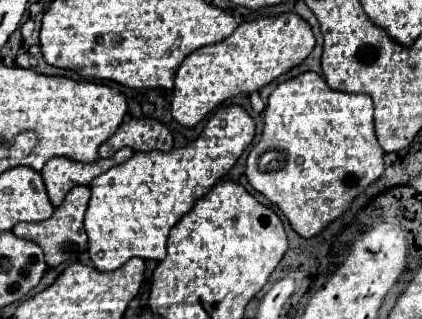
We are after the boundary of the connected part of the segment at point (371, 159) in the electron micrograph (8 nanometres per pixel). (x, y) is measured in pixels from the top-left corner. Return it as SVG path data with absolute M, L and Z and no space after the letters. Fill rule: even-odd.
M307 71L277 85L263 119L263 135L249 153L245 175L257 193L281 209L303 239L317 237L383 175L385 153L375 137L369 95L333 91L321 75Z

